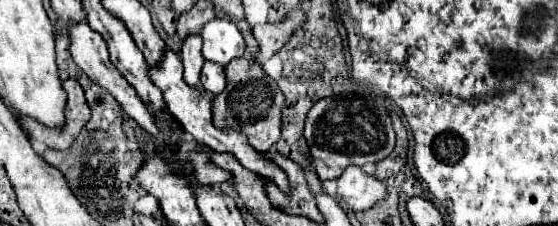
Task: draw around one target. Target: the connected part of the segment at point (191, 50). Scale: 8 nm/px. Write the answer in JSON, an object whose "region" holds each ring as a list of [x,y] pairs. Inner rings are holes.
{"region":[[[189,36],[183,46],[181,46],[181,60],[183,60],[183,66],[185,66],[185,72],[183,72],[183,78],[185,82],[195,88],[197,92],[205,92],[201,80],[199,80],[199,74],[201,74],[201,66],[205,62],[205,58],[201,56],[201,40],[199,36]]]}

